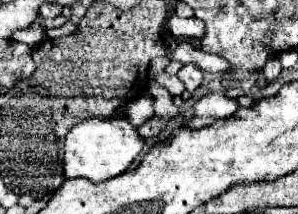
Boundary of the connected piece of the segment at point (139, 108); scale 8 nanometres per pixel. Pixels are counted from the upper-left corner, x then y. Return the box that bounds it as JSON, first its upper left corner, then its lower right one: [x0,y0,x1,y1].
[125,94,153,126]

